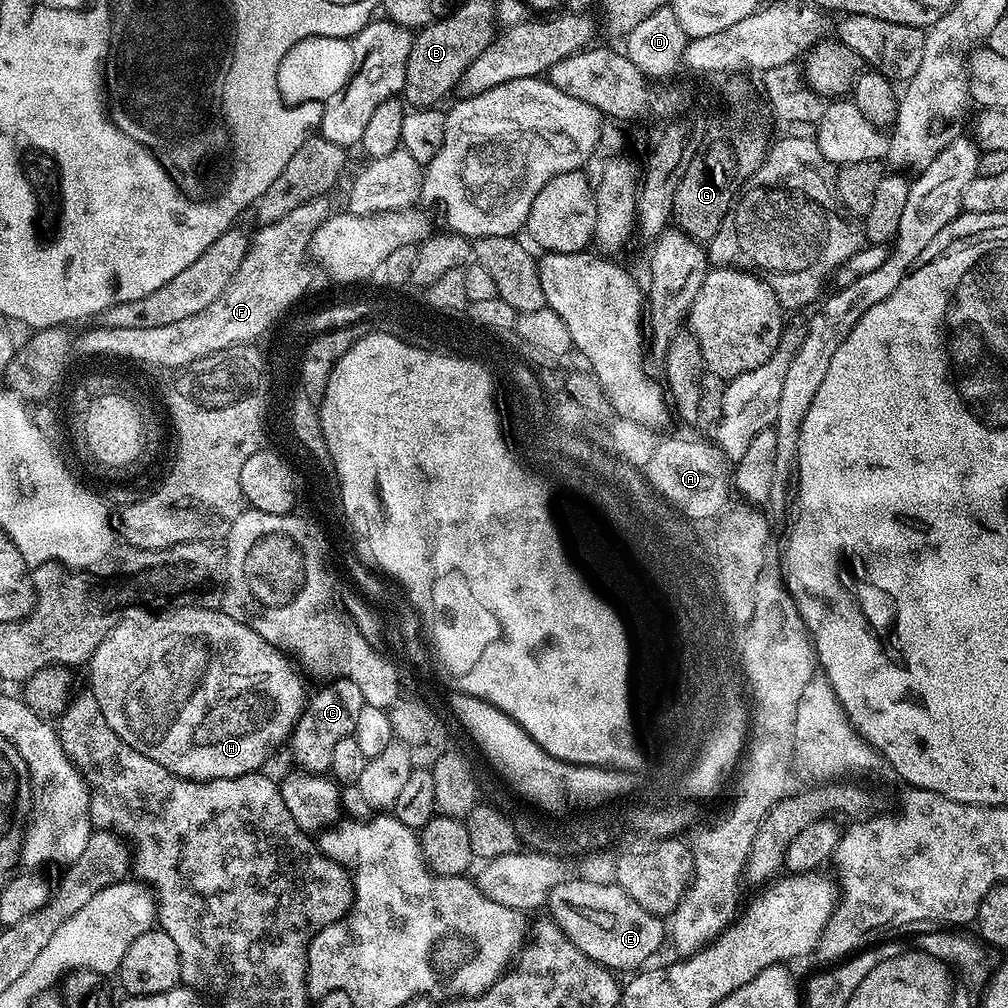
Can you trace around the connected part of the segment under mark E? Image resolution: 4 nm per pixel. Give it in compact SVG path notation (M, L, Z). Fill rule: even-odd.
M615 883L599 884L597 888L594 888L594 892L600 892L600 896L616 898L616 902L618 902L618 906L614 906L616 924L612 924L612 928L608 928L608 926L600 928L594 922L588 922L586 918L578 916L572 910L566 910L566 908L550 908L550 910L558 910L557 916L554 917L556 924L568 935L570 942L574 942L574 946L578 946L578 950L582 950L582 954L586 954L594 962L613 970L619 970L619 968L640 970L649 963L647 960L663 944L666 944L666 924L661 917L638 906L638 902L635 901L633 893L628 888L620 887L619 883Z

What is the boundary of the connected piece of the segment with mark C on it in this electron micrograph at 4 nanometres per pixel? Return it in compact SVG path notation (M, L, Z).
M339 678L333 684L311 693L302 713L290 733L292 756L299 767L313 774L324 774L334 762L334 749L341 738L353 735L358 726L358 713L364 705L364 695L358 682L347 678Z

